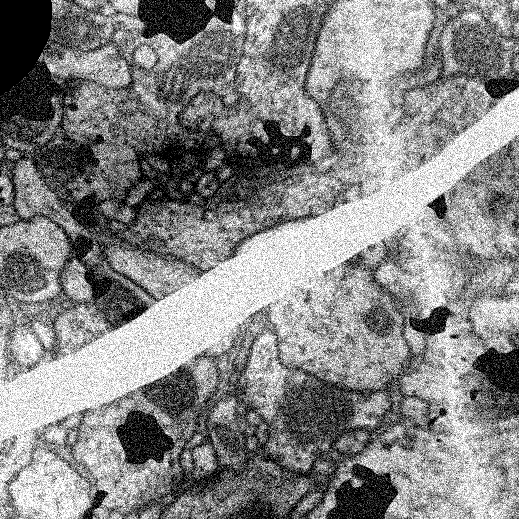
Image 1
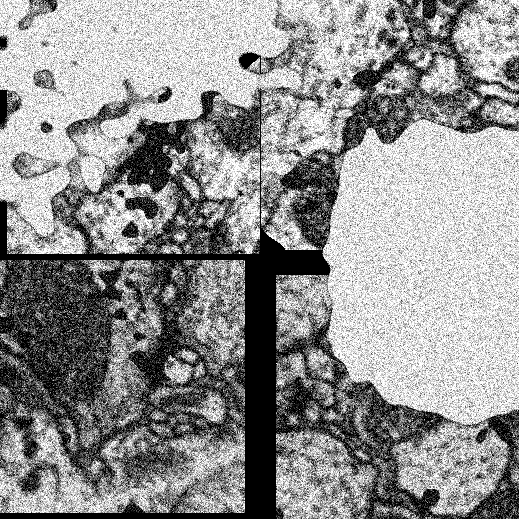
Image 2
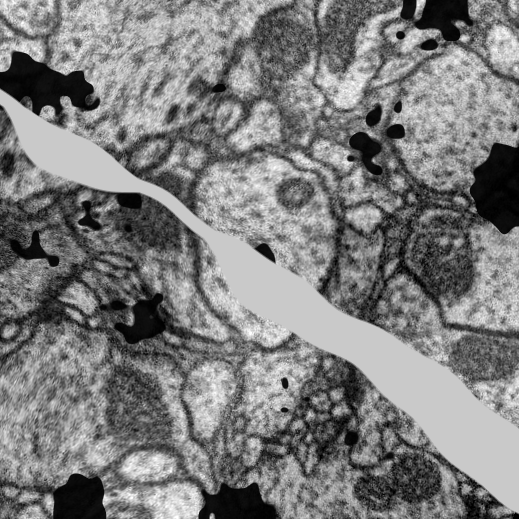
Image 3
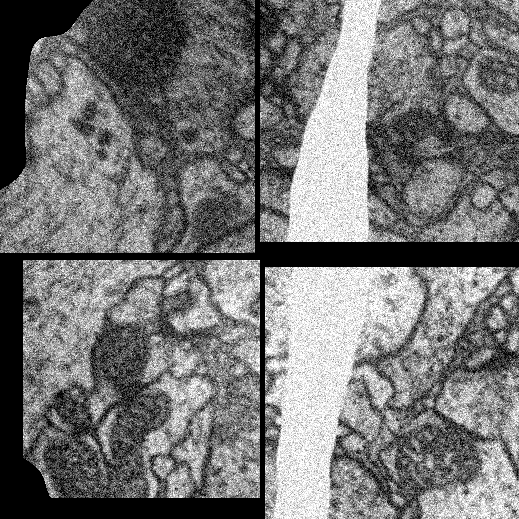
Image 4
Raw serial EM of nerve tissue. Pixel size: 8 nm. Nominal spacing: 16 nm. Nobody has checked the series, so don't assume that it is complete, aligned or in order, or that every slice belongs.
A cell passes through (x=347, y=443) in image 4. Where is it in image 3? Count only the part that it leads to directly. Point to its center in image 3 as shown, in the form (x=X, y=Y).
(x=396, y=184)

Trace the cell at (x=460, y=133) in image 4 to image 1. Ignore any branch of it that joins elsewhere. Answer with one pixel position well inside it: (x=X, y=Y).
(x=77, y=283)

